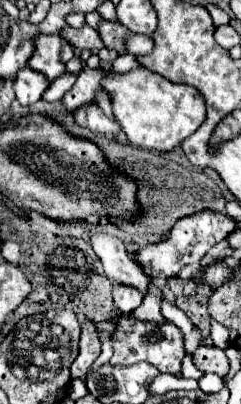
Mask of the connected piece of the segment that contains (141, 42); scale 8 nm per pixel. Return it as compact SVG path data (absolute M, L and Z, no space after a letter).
M130 34L126 40L126 50L130 54L150 54L154 50L154 42L150 36L140 36L140 34Z

